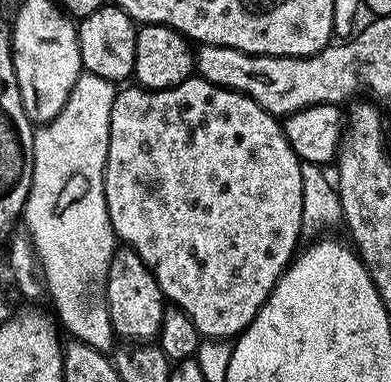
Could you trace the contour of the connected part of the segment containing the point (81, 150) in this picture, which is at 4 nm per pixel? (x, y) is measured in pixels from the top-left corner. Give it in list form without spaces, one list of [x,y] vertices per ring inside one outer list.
[[[81,74],[72,87],[72,97],[66,102],[66,106],[57,114],[55,119],[47,126],[40,126],[35,129],[34,135],[34,170],[32,171],[32,189],[28,195],[28,205],[24,207],[22,217],[23,223],[28,223],[27,235],[32,241],[32,247],[36,249],[36,259],[42,265],[42,280],[46,285],[46,292],[56,299],[56,308],[60,311],[60,320],[72,332],[80,332],[79,343],[88,344],[91,348],[107,353],[108,347],[114,341],[114,329],[108,319],[107,307],[102,306],[102,296],[95,292],[95,288],[105,283],[108,274],[108,265],[112,262],[112,257],[118,248],[118,237],[112,230],[112,224],[108,221],[108,206],[104,197],[104,167],[108,157],[108,143],[110,142],[110,110],[114,106],[114,98],[118,91],[117,85],[106,78],[98,78]]]

